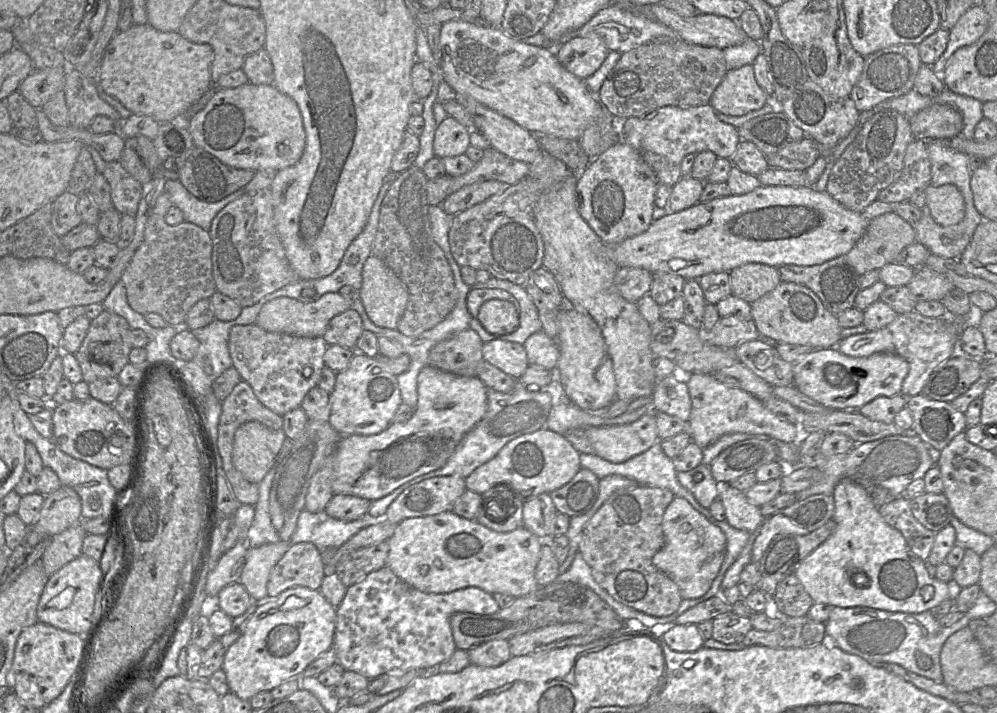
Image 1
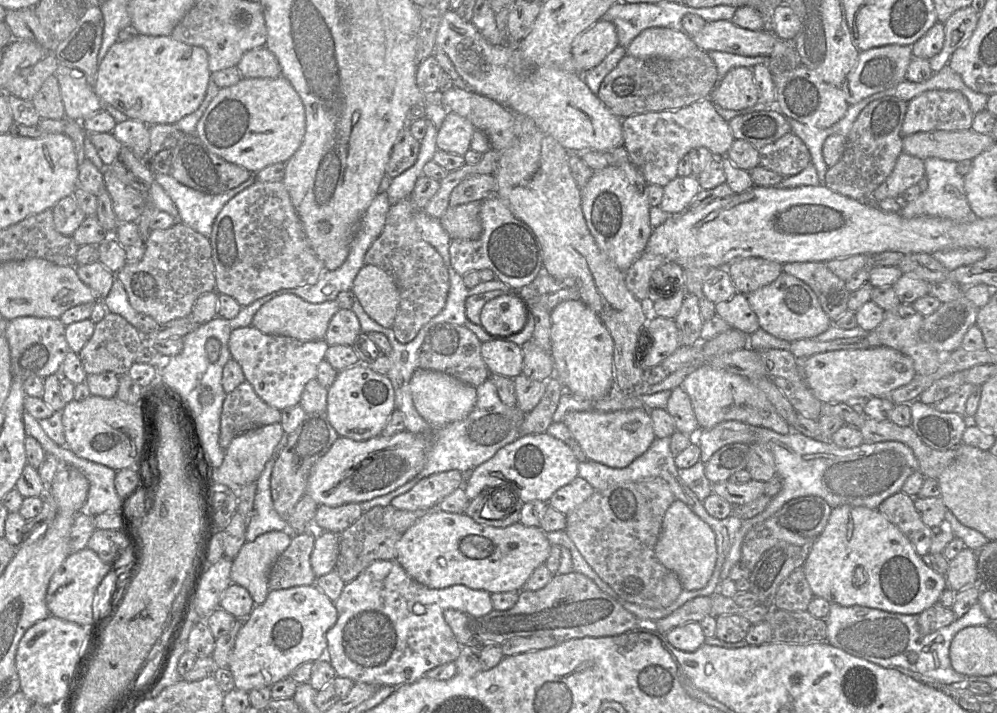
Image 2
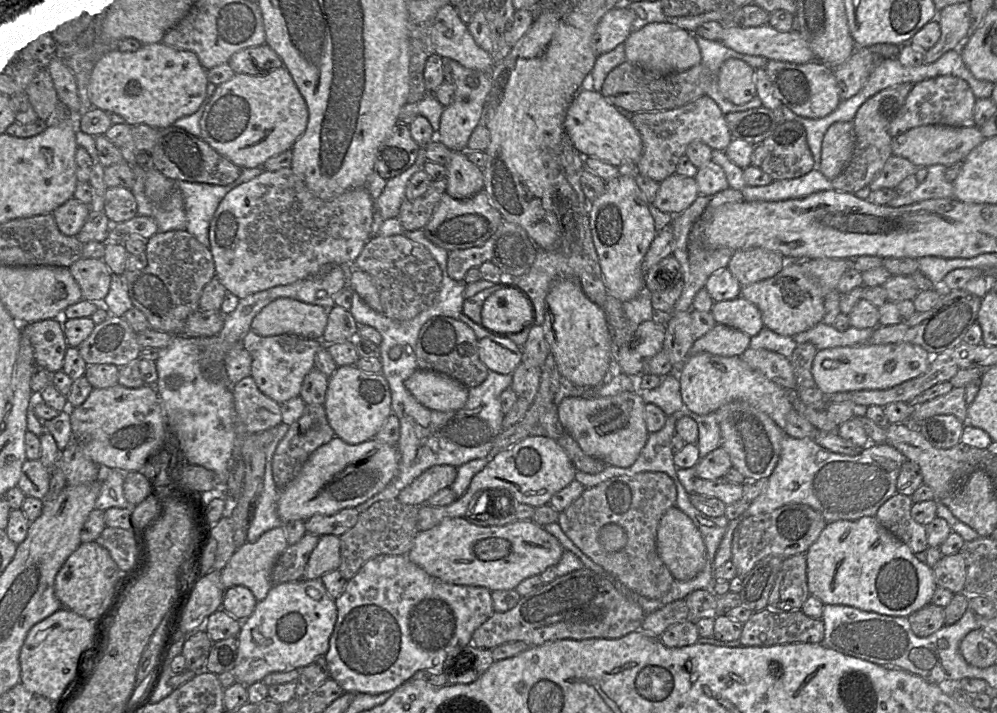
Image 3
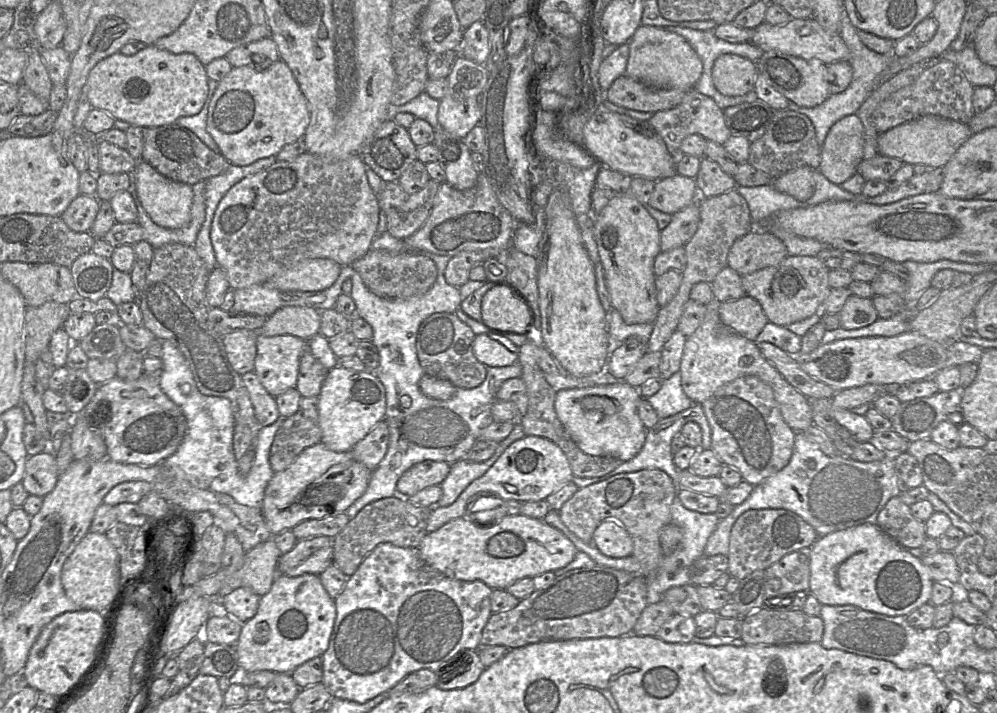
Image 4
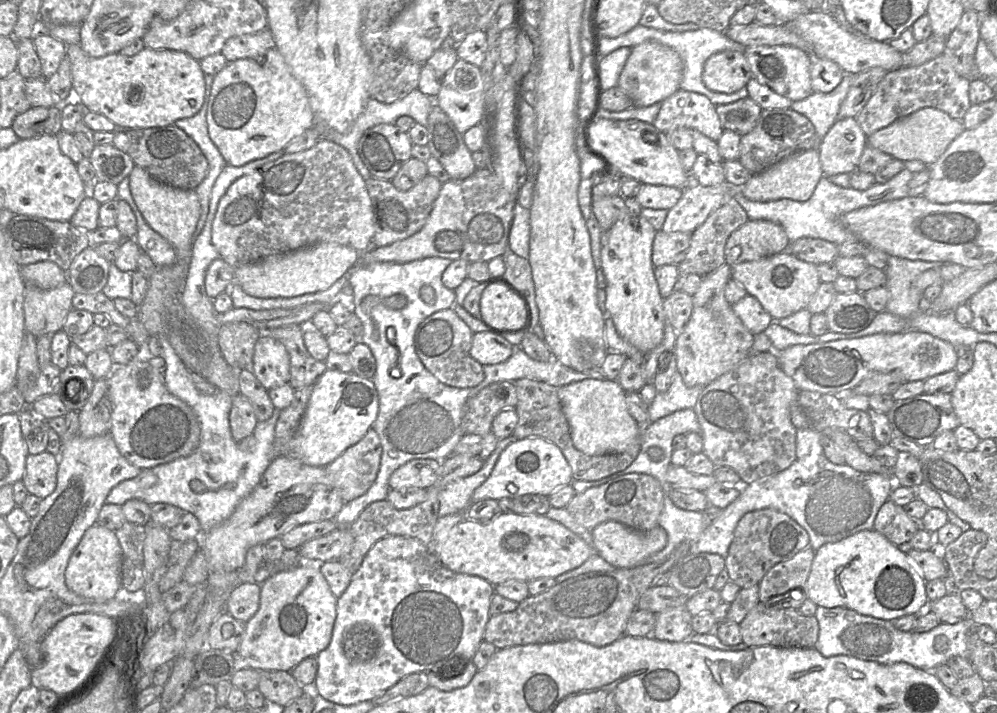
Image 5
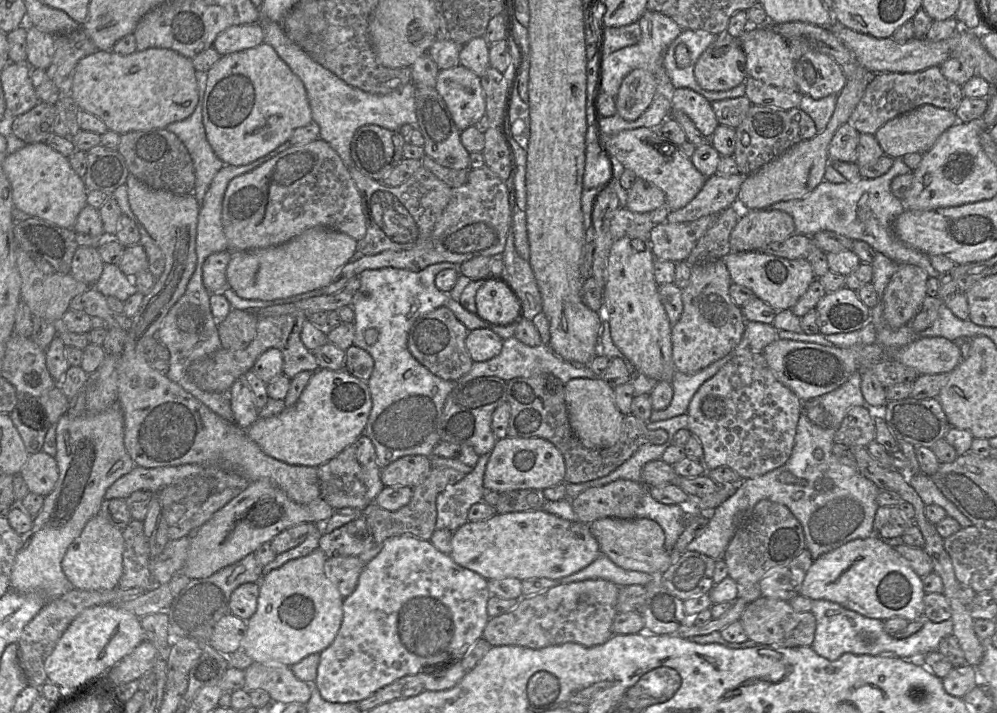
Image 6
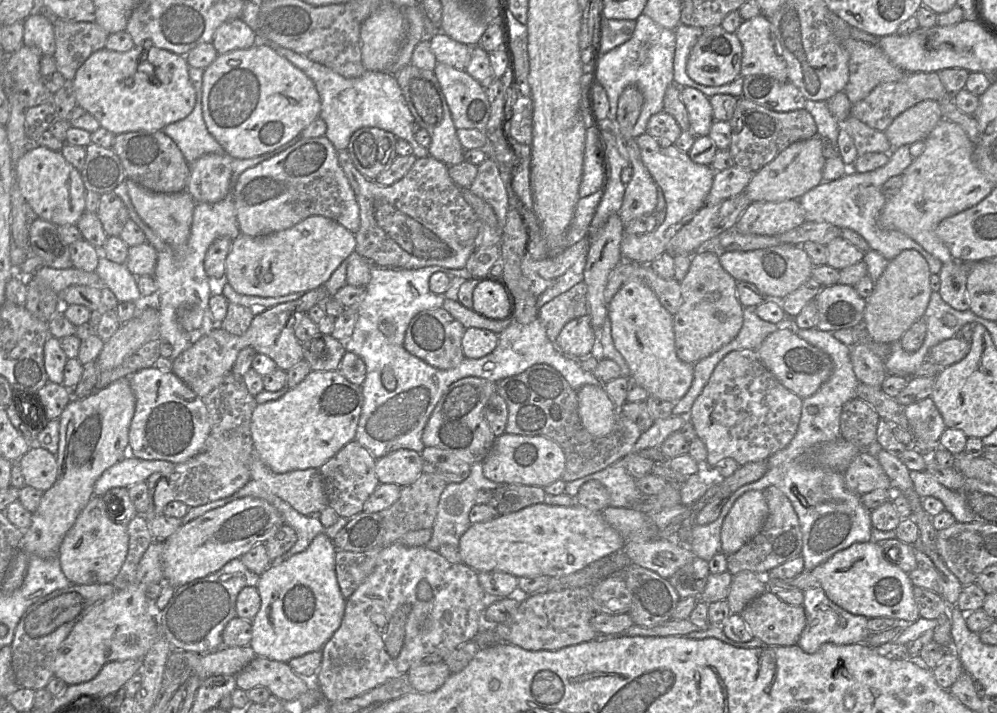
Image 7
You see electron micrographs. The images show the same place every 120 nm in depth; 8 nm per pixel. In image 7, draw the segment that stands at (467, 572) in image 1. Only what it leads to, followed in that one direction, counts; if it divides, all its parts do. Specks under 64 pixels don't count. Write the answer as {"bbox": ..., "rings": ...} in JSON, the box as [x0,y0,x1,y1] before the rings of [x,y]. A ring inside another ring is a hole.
{"bbox":[458,503,624,578],"rings":[[[540,503],[471,524],[460,538],[458,551],[462,563],[478,573],[504,572],[518,578],[555,578],[573,574],[621,551],[623,546],[624,539],[603,520],[601,512],[593,512],[580,505],[562,507]]]}

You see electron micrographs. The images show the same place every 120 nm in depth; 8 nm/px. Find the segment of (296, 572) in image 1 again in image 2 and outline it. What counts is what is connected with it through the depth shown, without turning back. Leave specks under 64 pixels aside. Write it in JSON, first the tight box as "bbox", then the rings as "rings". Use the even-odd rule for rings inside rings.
{"bbox":[270,532,317,590],"rings":[[[310,532],[293,534],[290,545],[270,569],[270,590],[315,585],[317,577],[310,563],[315,540],[315,536]]]}

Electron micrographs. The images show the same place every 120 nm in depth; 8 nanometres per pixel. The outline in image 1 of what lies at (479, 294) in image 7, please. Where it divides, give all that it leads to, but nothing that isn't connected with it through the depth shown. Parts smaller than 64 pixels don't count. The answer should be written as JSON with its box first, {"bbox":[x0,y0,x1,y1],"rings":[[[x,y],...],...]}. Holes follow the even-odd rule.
{"bbox":[478,299,520,336],"rings":[[[492,299],[485,302],[479,311],[478,320],[491,335],[502,336],[514,332],[520,323],[516,307],[509,301]]]}

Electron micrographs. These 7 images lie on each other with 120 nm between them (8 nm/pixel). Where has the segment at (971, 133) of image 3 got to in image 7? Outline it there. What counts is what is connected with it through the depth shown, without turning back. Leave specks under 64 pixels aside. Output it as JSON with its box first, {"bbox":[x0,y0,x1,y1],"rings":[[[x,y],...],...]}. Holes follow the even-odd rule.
{"bbox":[884,100,943,150],"rings":[[[924,100],[907,109],[884,131],[892,150],[924,141],[933,128],[943,119],[938,102]]]}

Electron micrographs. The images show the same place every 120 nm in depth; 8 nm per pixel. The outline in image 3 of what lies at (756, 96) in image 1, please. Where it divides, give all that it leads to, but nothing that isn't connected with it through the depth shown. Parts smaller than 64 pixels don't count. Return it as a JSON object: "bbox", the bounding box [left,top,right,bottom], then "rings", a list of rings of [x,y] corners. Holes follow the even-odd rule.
{"bbox":[718,59,757,104],"rings":[[[727,59],[721,65],[718,84],[723,97],[733,104],[746,104],[757,95],[755,69],[739,59]]]}

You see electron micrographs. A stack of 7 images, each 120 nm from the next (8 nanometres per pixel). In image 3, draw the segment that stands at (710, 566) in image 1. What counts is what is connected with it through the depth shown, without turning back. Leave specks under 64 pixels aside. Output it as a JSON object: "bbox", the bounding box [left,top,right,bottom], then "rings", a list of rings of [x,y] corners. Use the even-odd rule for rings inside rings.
{"bbox":[657,506,706,581],"rings":[[[676,506],[670,508],[659,523],[657,553],[675,580],[689,581],[705,566],[706,546],[703,537],[691,518]]]}

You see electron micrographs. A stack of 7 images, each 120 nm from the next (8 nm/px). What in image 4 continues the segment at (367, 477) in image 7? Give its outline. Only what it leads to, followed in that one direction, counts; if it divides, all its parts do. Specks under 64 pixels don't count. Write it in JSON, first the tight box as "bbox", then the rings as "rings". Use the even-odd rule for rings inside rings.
{"bbox":[350,420,389,471],"rings":[[[381,420],[350,450],[353,459],[374,471],[386,455],[389,438],[388,426]]]}

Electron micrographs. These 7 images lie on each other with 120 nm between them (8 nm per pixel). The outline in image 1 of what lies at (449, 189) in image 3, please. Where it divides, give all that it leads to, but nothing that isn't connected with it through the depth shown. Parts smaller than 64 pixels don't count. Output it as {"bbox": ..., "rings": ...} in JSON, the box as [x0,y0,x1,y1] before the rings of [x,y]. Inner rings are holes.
{"bbox":[441,180,507,216],"rings":[[[495,180],[476,182],[451,193],[441,207],[448,215],[455,216],[494,195],[501,194],[507,187],[506,184]]]}

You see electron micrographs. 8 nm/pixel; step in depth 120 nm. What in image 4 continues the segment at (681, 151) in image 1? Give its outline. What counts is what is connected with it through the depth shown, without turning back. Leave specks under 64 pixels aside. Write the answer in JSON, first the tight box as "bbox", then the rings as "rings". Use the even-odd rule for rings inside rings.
{"bbox":[648,89,731,161],"rings":[[[694,89],[687,91],[682,101],[676,107],[653,113],[652,117],[648,120],[648,124],[663,139],[668,152],[676,161],[680,154],[683,154],[680,152],[682,140],[691,134],[700,135],[704,139],[719,145],[723,145],[731,136],[725,124],[723,110],[717,106],[712,98]]]}

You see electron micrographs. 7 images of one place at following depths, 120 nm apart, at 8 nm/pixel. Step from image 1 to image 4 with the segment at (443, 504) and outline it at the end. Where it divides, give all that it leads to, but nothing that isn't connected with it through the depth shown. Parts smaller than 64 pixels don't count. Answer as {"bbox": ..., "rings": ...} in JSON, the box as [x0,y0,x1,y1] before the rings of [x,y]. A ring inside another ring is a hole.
{"bbox":[397,460,450,497],"rings":[[[430,460],[413,465],[399,478],[397,493],[410,497],[427,487],[439,486],[449,474],[450,466],[446,462]]]}

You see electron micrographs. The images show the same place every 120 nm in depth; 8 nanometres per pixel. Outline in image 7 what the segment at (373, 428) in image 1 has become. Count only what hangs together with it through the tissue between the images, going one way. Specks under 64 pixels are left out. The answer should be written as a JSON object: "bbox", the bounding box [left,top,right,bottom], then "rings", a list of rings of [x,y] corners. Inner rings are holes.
{"bbox":[250,370,362,474],"rings":[[[312,370],[301,383],[279,399],[256,405],[250,423],[254,453],[270,470],[278,474],[308,468],[319,469],[355,439],[362,405],[361,386],[349,382],[338,370]]]}

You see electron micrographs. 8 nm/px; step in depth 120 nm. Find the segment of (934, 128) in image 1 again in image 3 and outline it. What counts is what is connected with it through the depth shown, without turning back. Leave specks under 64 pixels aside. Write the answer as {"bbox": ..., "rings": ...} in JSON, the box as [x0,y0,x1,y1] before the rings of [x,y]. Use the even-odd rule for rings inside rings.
{"bbox":[889,76,976,138],"rings":[[[938,76],[914,84],[904,105],[889,125],[892,138],[908,130],[926,125],[944,125],[952,127],[973,127],[974,105],[976,98],[963,79],[953,76]]]}

